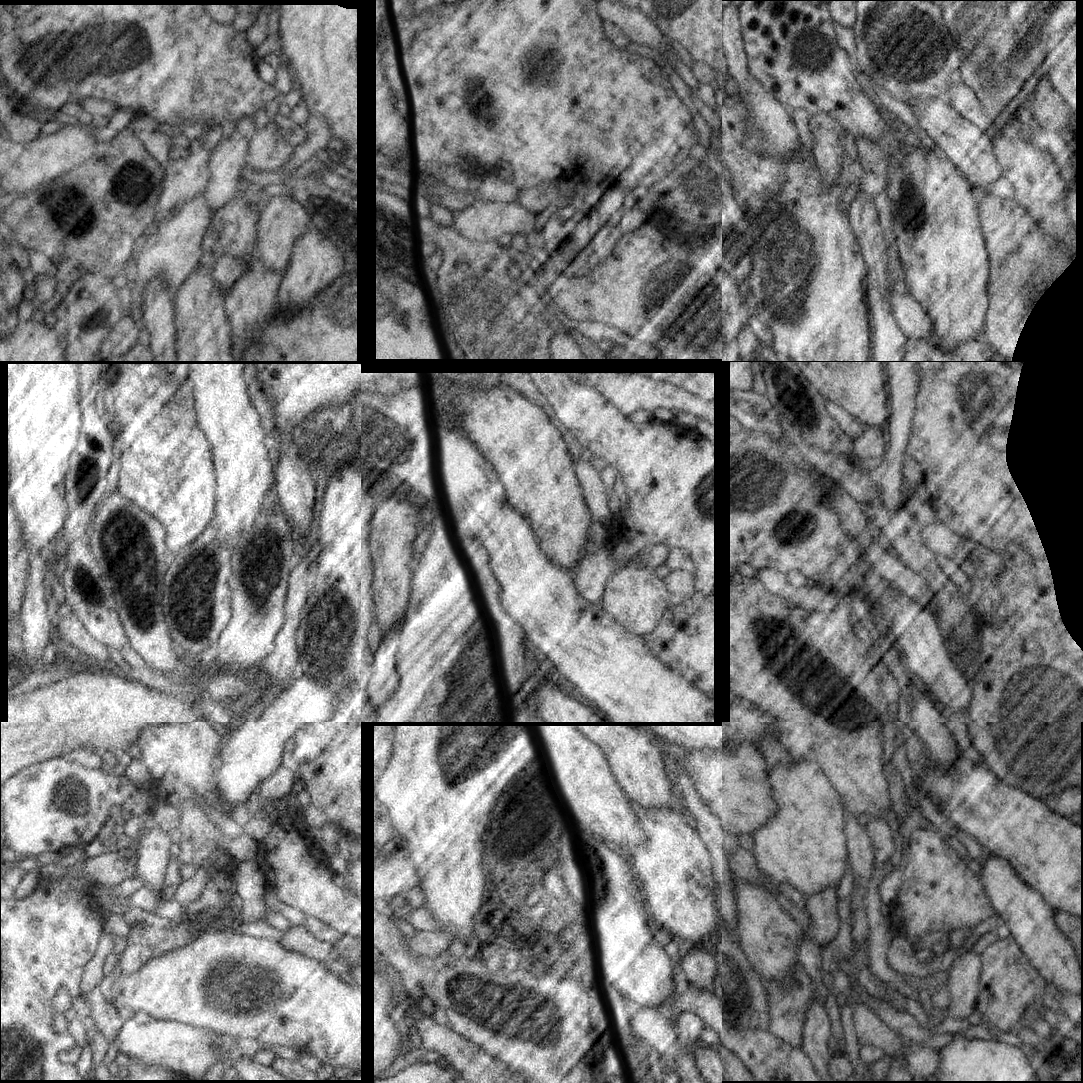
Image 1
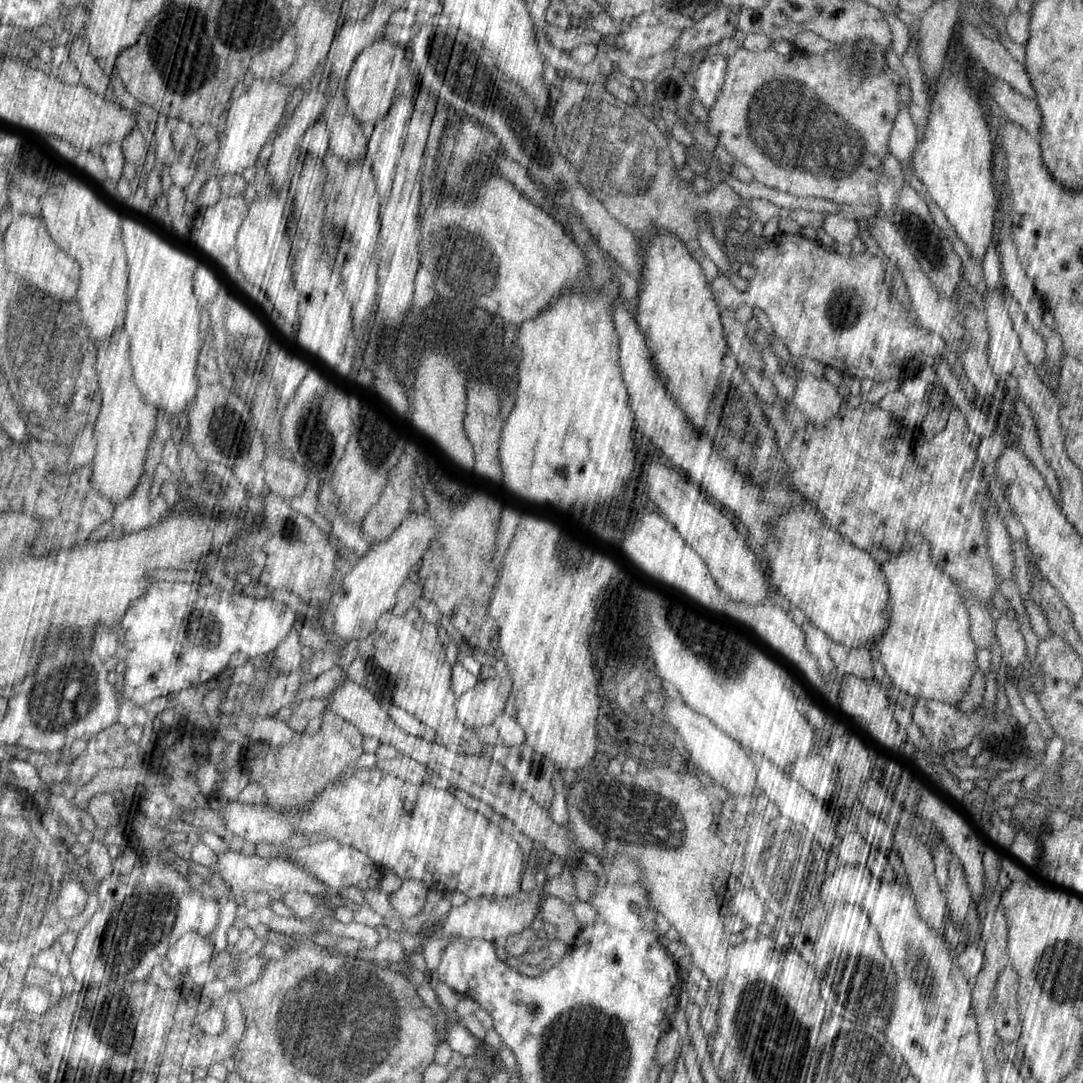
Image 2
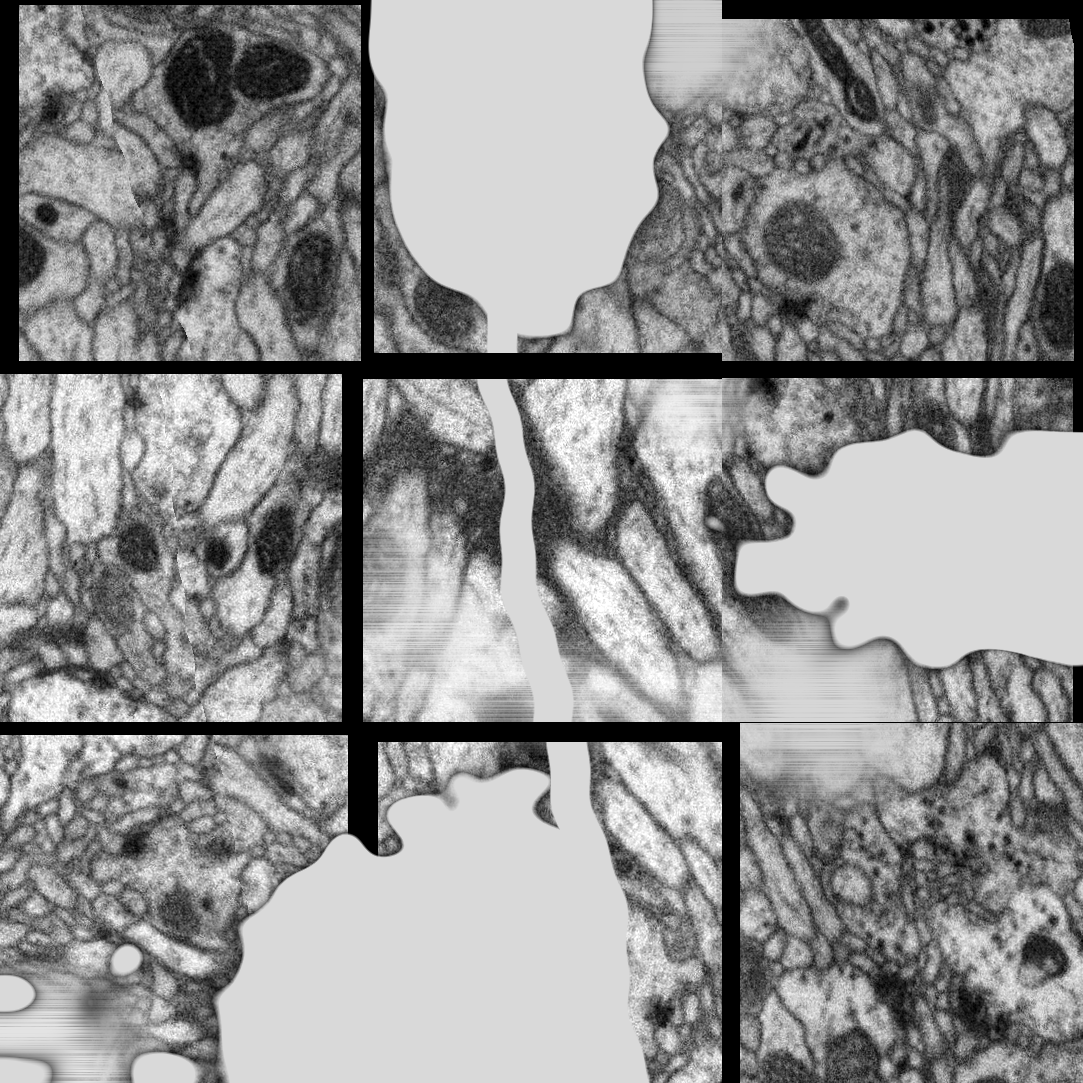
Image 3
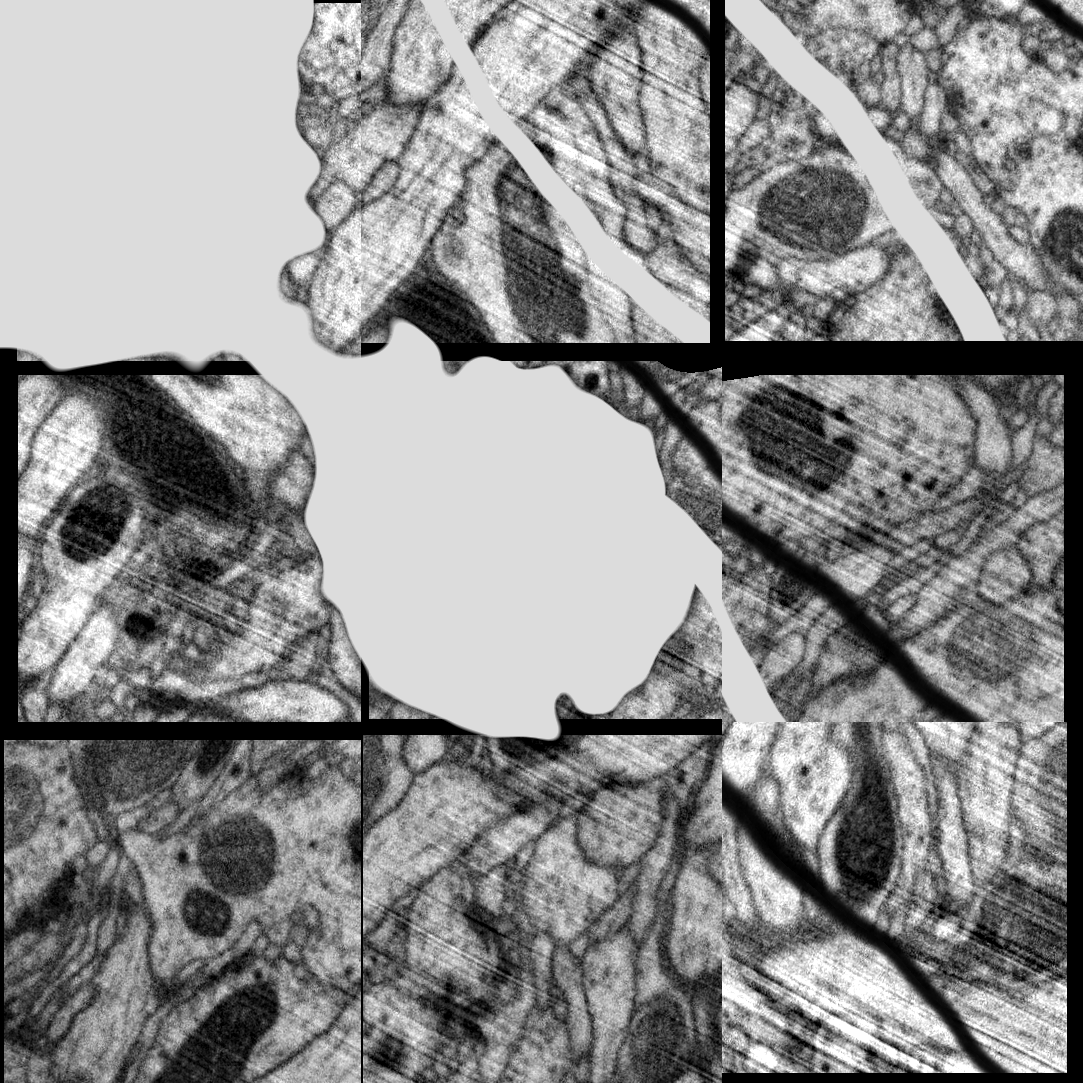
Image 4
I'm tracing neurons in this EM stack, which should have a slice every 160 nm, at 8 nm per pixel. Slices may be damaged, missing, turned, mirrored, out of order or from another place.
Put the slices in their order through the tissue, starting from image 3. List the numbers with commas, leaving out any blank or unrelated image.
3, 2, 1, 4

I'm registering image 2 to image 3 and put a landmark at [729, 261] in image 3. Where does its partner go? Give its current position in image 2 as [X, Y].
[720, 150]

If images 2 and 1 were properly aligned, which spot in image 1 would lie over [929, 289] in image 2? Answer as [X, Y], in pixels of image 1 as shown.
[806, 478]

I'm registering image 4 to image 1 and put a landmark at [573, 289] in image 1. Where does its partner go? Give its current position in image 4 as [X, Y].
[794, 620]

